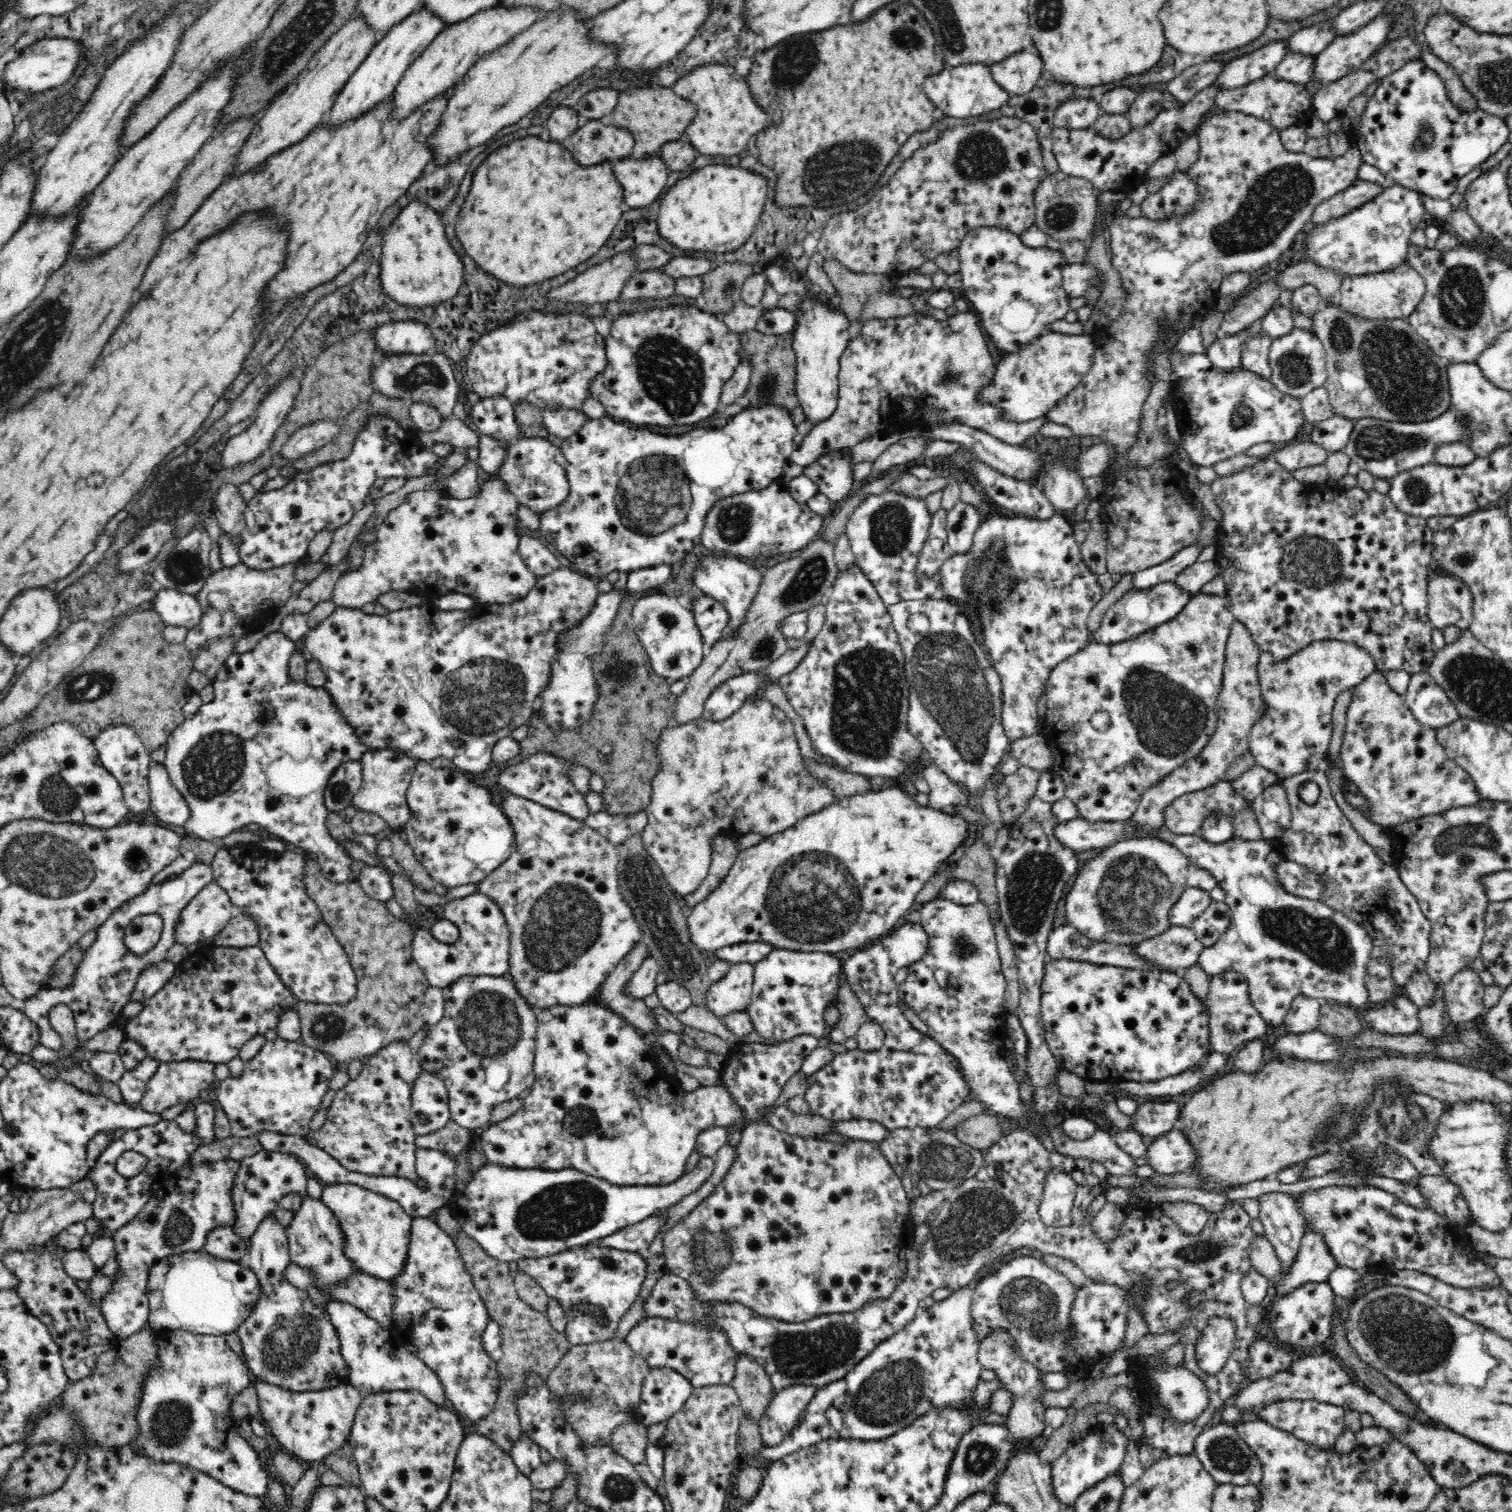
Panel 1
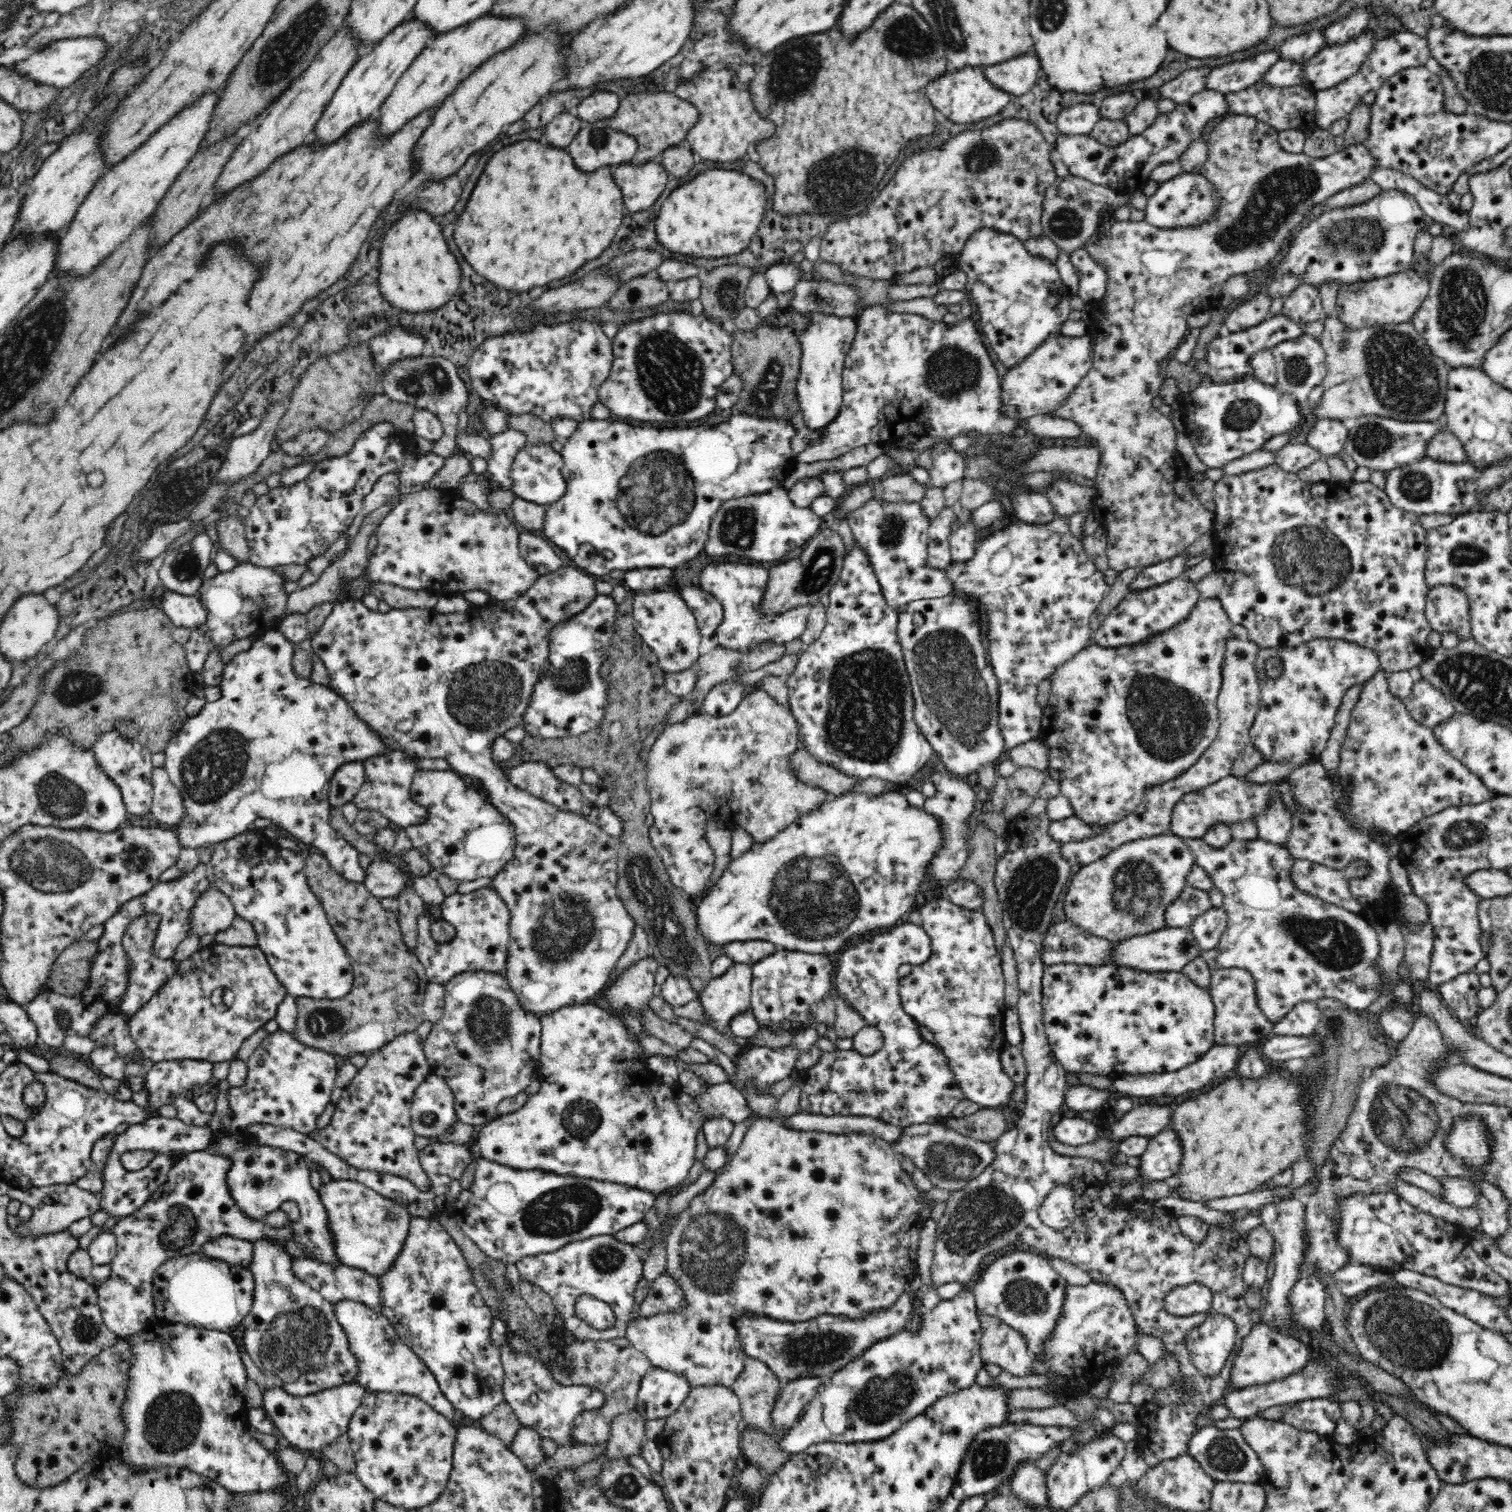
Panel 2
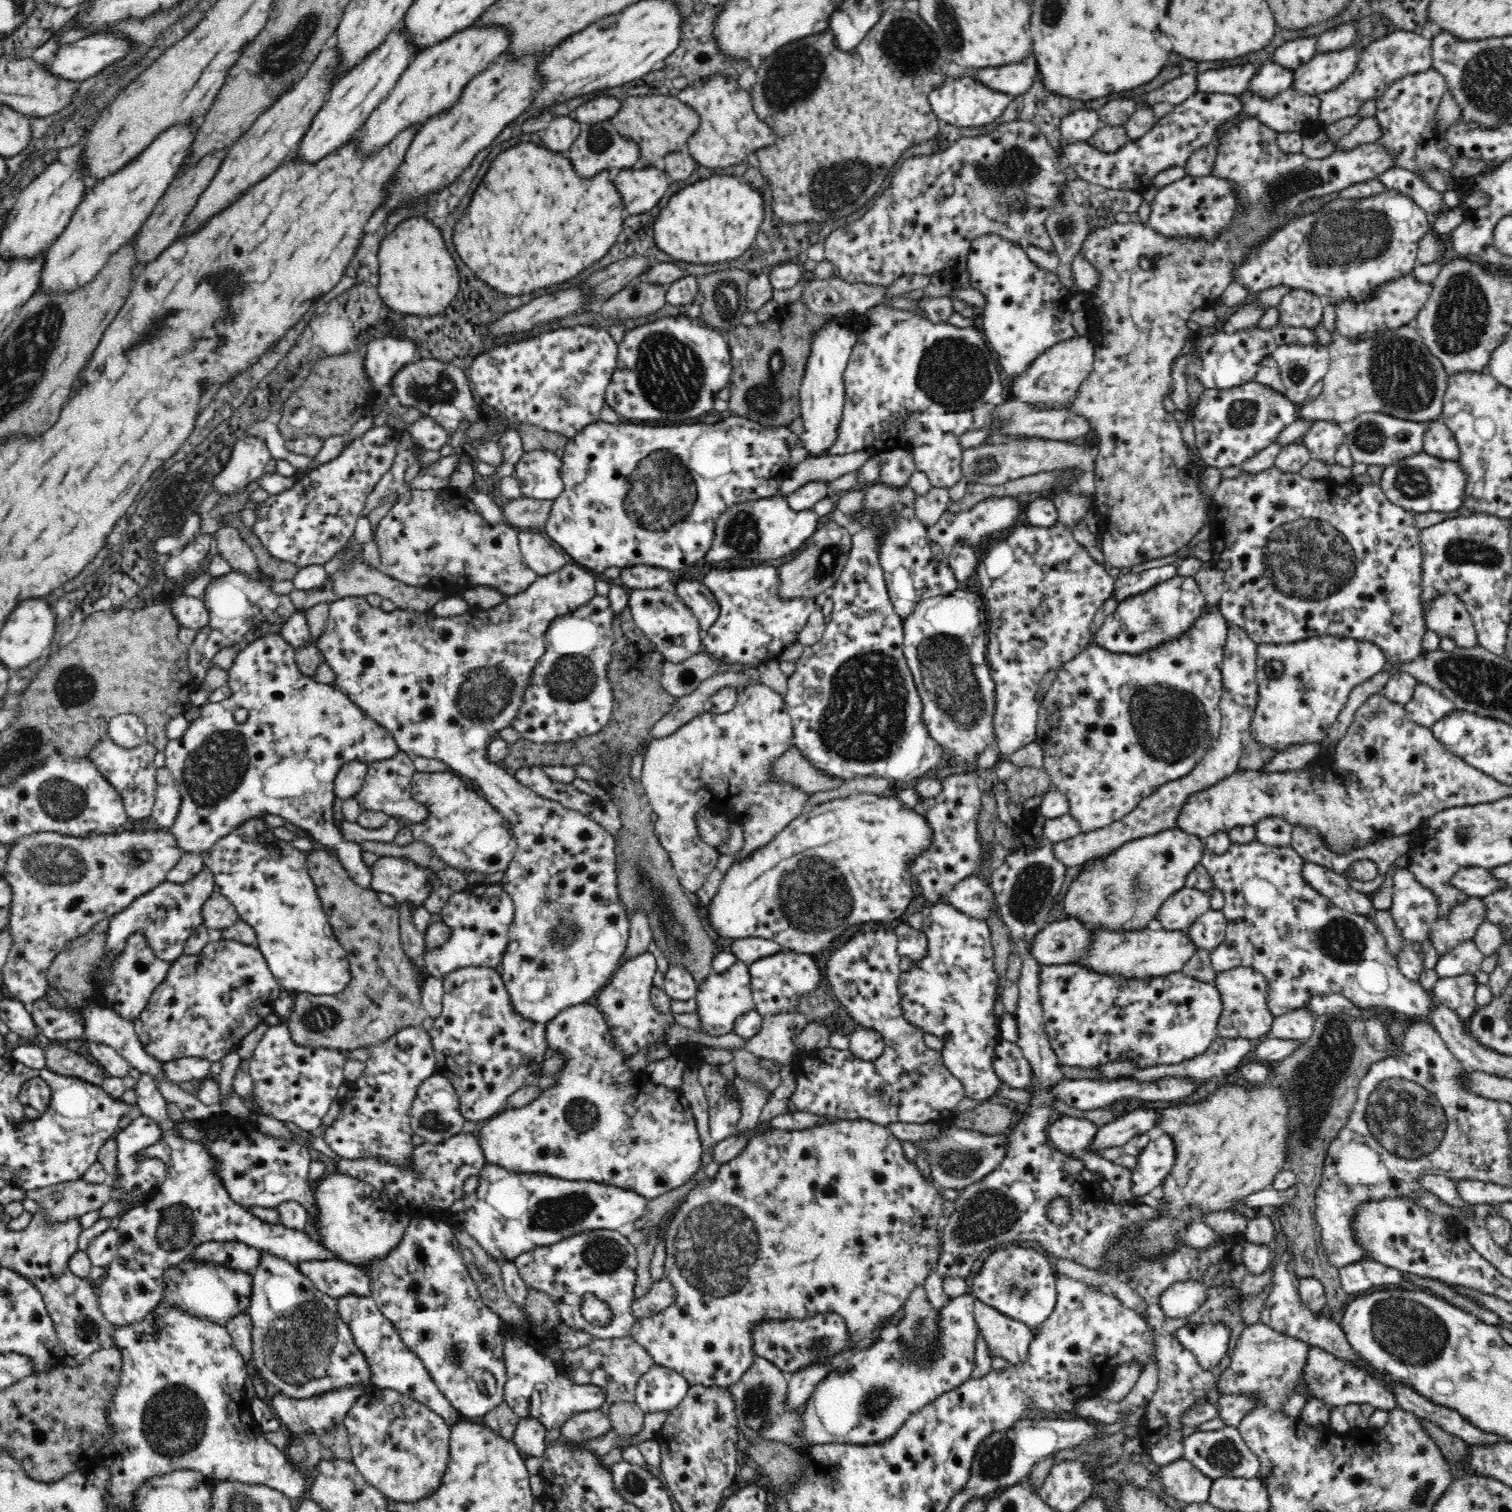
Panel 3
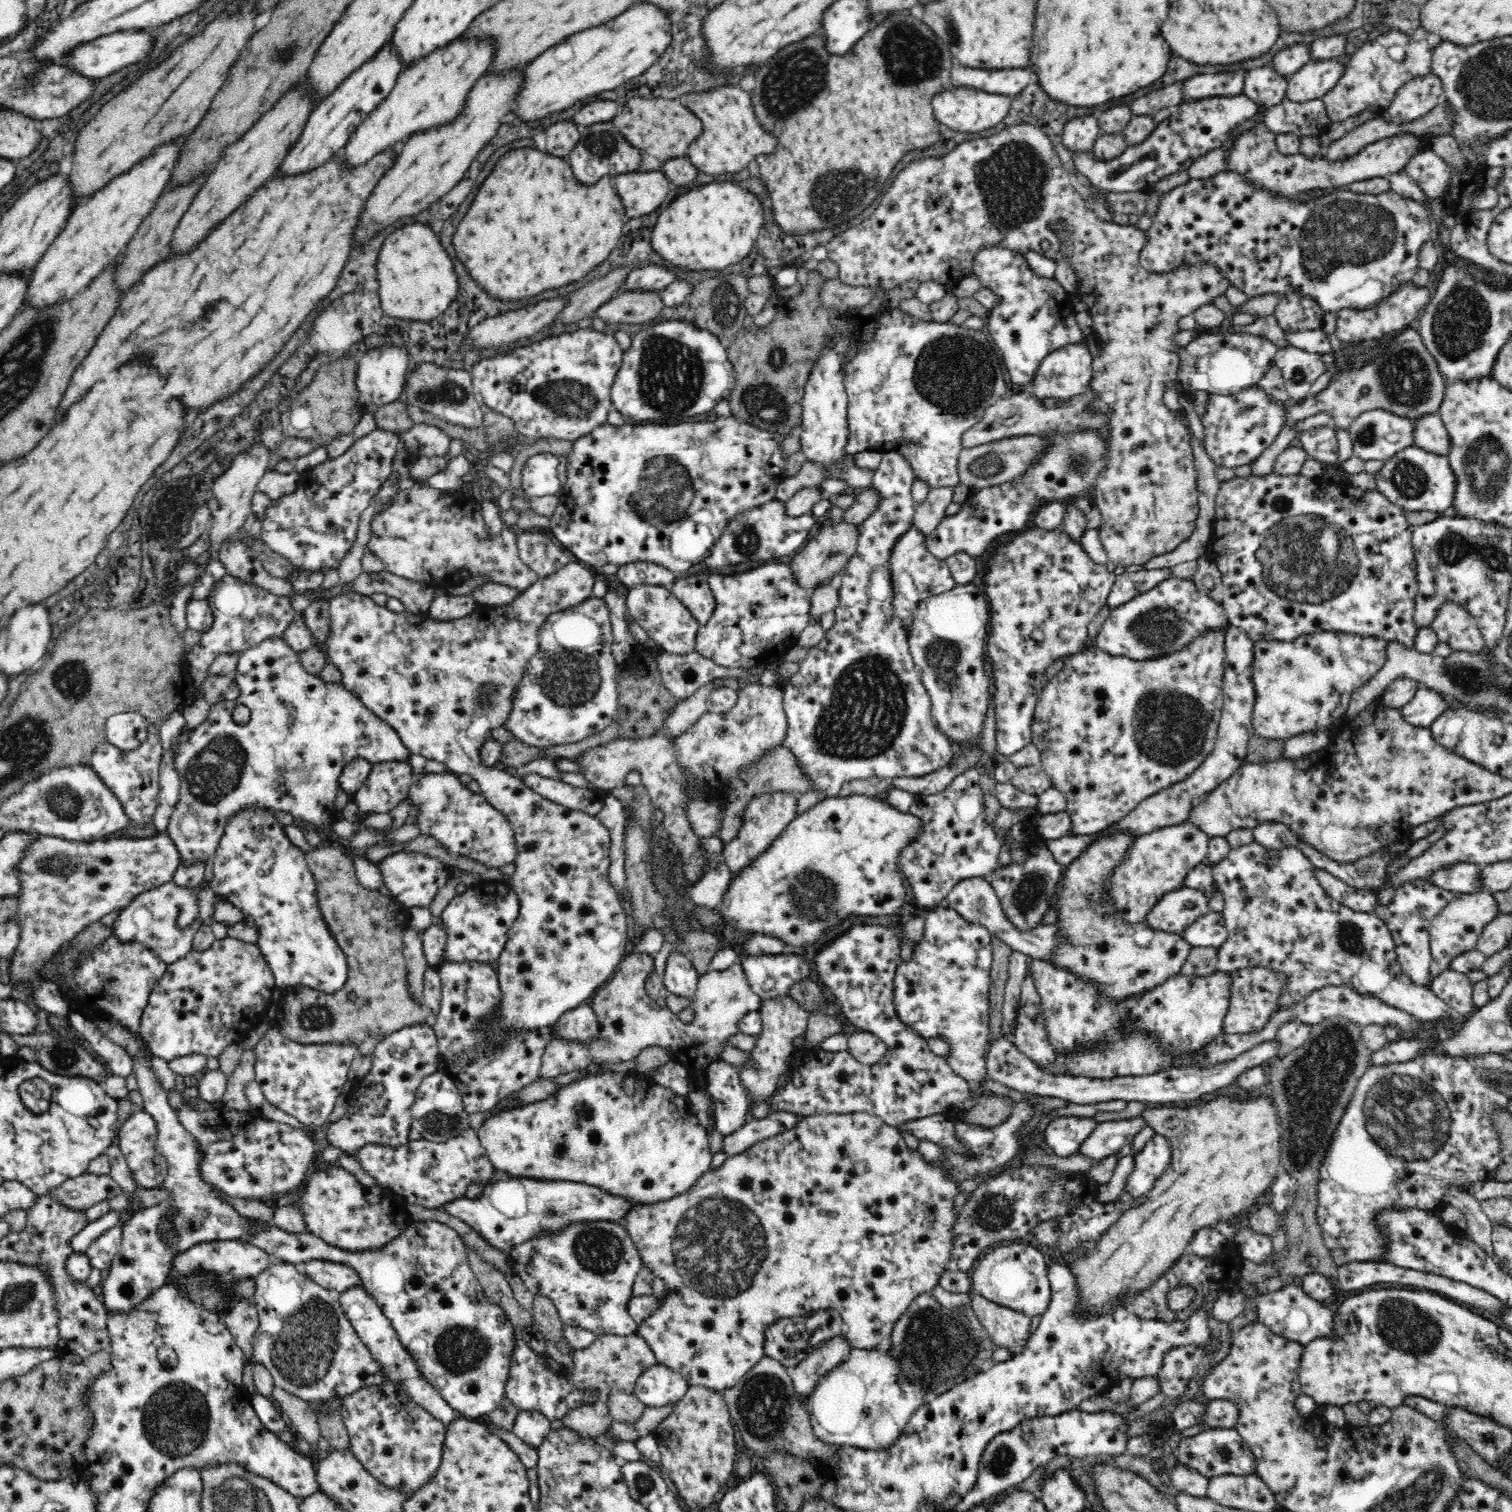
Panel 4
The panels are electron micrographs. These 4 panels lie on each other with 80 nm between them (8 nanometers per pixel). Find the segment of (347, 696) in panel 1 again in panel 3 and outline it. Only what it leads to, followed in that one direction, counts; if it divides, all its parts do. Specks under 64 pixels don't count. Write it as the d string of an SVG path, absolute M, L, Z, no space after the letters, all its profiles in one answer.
M570 564L560 568L557 572L539 577L535 582L521 594L510 596L501 604L494 607L482 609L480 607L470 607L470 609L456 616L442 617L433 613L432 610L400 610L385 612L382 609L372 608L362 597L348 596L336 602L330 603L329 615L324 633L318 638L315 646L322 653L325 662L334 671L334 682L332 686L339 692L346 694L351 702L354 702L366 717L374 719L378 725L386 729L396 745L398 750L406 752L413 757L424 756L424 758L436 758L448 764L448 770L456 775L466 776L476 780L482 789L487 801L501 814L505 819L512 823L513 836L517 844L517 849L504 870L504 876L498 883L502 891L510 896L514 903L514 918L508 931L508 940L506 952L499 967L502 980L509 992L514 1010L524 1018L532 1022L545 1024L552 1020L558 1012L564 1008L570 1008L578 1004L588 1002L592 996L597 994L610 982L613 974L620 965L620 960L627 947L629 939L630 914L626 912L625 907L619 897L617 889L617 864L618 862L618 844L617 837L609 834L595 820L592 820L588 814L564 808L560 803L548 800L538 796L531 788L522 786L514 776L508 775L504 769L498 767L496 763L488 760L487 748L490 741L498 736L499 732L511 726L512 721L519 715L520 708L524 704L524 696L530 684L533 672L535 671L538 659L545 653L545 640L548 626L562 616L574 612L577 608L585 606L597 595L595 592L596 578L590 576L581 566Z

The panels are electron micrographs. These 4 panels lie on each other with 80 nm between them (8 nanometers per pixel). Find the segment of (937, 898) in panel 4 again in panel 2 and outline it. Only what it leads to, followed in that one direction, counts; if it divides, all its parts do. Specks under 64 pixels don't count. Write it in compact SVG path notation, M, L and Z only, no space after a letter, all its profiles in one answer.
M933 771L930 776L932 784L936 787L934 796L927 797L923 809L933 814L944 831L945 845L936 853L936 856L927 866L927 873L936 884L935 896L938 896L945 885L958 879L958 870L964 866L968 858L968 843L973 829L971 822L974 800L977 798L976 788L966 780L953 777L945 772Z

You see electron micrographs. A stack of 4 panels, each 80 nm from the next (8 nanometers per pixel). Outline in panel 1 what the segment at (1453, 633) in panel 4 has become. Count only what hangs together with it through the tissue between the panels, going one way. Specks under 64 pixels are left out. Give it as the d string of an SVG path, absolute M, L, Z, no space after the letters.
M1435 574L1429 576L1428 592L1428 617L1435 628L1444 629L1448 626L1456 626L1460 630L1469 629L1473 620L1473 597L1464 585L1462 579L1452 574Z

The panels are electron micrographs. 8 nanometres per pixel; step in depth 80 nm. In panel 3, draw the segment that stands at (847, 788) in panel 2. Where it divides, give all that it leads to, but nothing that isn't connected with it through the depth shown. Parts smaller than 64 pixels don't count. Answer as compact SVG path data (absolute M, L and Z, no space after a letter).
M792 746L773 764L773 776L793 784L804 792L820 792L837 789L843 782L823 770L818 770L802 754L801 750Z

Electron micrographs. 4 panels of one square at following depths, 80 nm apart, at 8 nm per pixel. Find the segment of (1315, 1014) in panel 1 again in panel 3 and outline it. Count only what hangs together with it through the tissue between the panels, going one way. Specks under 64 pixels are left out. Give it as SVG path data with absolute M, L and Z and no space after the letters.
M1302 1006L1276 1017L1271 1026L1271 1037L1308 1041L1312 1035L1317 1016L1307 1006Z

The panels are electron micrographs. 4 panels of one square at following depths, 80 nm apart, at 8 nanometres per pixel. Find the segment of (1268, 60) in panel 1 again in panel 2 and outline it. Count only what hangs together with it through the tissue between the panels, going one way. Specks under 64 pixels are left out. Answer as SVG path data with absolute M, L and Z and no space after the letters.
M1277 48L1266 52L1254 58L1214 67L1206 80L1206 89L1216 90L1224 95L1249 88L1262 81L1266 71L1280 58Z

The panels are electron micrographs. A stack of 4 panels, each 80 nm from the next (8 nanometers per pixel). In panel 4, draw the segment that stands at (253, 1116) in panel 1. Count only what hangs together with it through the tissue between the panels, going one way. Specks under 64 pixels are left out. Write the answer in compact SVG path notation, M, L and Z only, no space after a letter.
M271 1026L255 1048L255 1082L259 1084L268 1105L286 1112L293 1119L300 1121L305 1127L316 1128L324 1122L334 1110L336 1098L342 1094L342 1087L348 1080L352 1059L357 1056L357 1046L338 1044L298 1044L287 1039L277 1027Z

